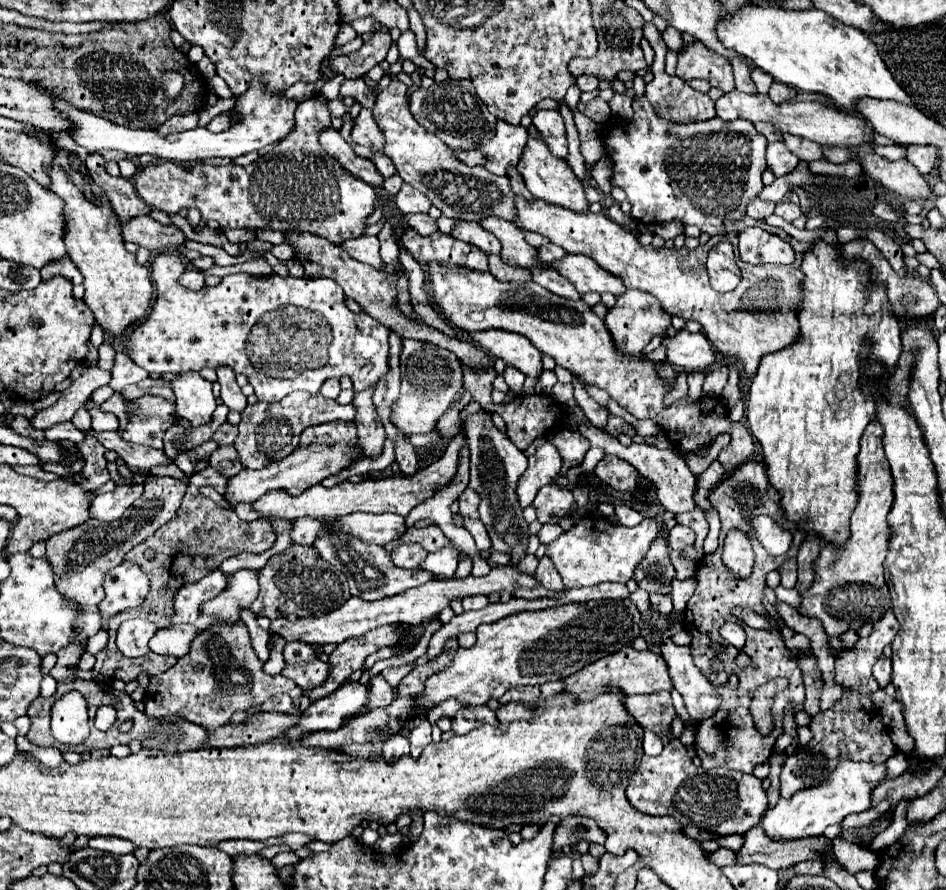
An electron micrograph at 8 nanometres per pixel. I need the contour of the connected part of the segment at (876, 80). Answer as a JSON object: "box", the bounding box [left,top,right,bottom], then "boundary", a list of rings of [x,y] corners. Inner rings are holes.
{"box":[716,4,912,112],"boundary":[[[754,4],[742,6],[740,10],[728,12],[718,20],[716,34],[726,48],[750,58],[776,82],[788,84],[802,92],[824,94],[844,112],[854,112],[854,102],[864,96],[912,104],[910,96],[896,84],[890,70],[882,62],[874,42],[862,30],[816,8],[784,10],[760,8]]]}

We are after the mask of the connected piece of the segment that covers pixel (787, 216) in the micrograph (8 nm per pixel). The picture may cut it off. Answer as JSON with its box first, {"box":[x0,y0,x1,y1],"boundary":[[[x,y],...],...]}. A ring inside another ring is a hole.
{"box":[774,202,802,222],"boundary":[[[780,202],[780,204],[776,204],[776,210],[774,210],[774,214],[778,214],[778,216],[782,216],[786,222],[792,222],[792,220],[796,220],[802,212],[800,212],[800,206],[796,206],[796,204],[792,204],[792,202]]]}

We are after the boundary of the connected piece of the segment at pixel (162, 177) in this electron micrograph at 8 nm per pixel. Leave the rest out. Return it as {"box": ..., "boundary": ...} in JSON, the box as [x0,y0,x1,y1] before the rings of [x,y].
{"box":[134,94,376,246],"boundary":[[[324,94],[300,102],[296,110],[296,132],[276,144],[274,150],[250,166],[202,166],[200,162],[154,162],[138,170],[134,186],[138,196],[154,210],[176,214],[182,208],[198,208],[206,224],[220,228],[270,228],[300,230],[322,236],[340,246],[350,238],[364,236],[366,218],[374,212],[376,190],[356,180],[318,142],[332,114]]]}

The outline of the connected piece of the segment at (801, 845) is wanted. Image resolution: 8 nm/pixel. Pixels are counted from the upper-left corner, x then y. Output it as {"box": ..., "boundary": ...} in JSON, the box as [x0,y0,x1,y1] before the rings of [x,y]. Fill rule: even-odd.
{"box":[738,824,830,870],"boundary":[[[758,824],[746,832],[746,842],[738,850],[738,864],[762,864],[772,870],[784,870],[802,860],[820,860],[826,848],[830,848],[830,842],[824,838],[780,840],[768,836]]]}

